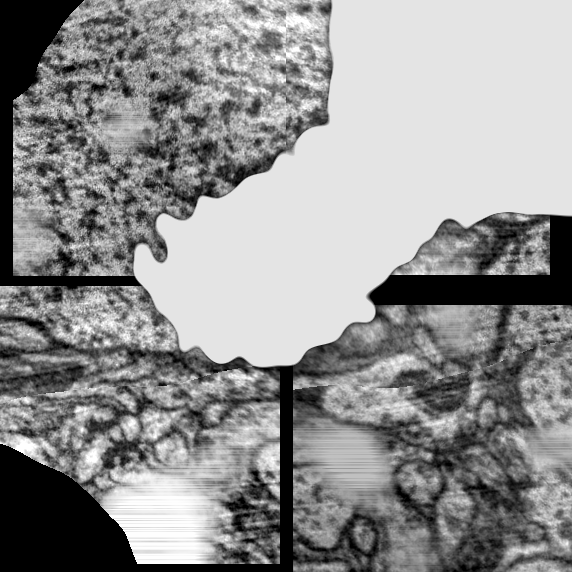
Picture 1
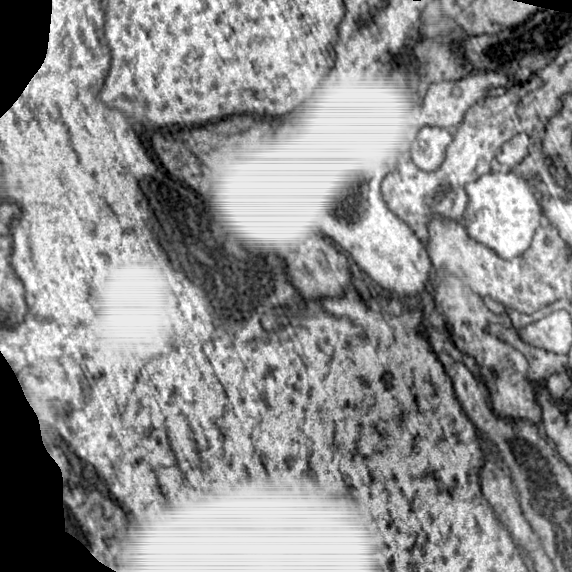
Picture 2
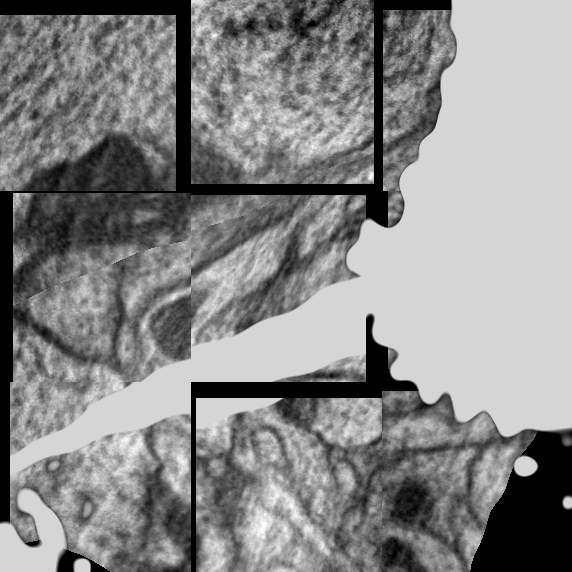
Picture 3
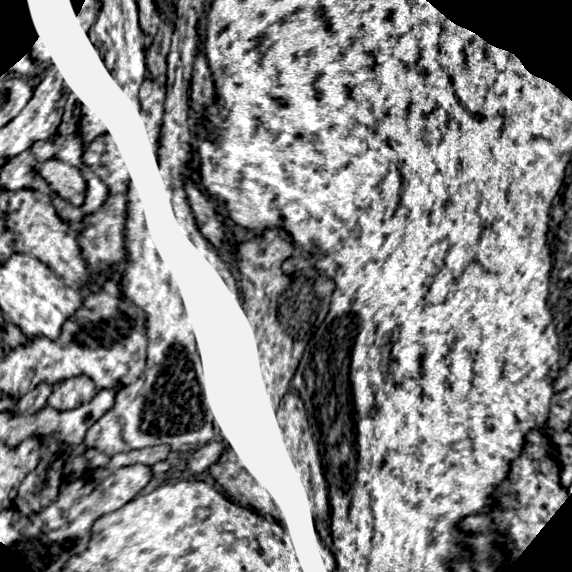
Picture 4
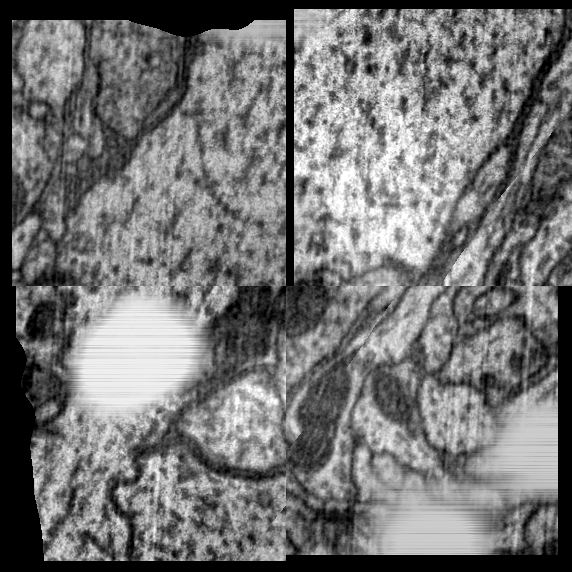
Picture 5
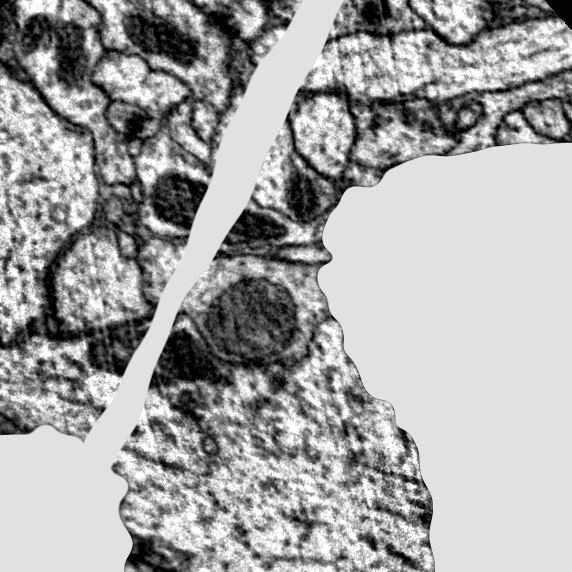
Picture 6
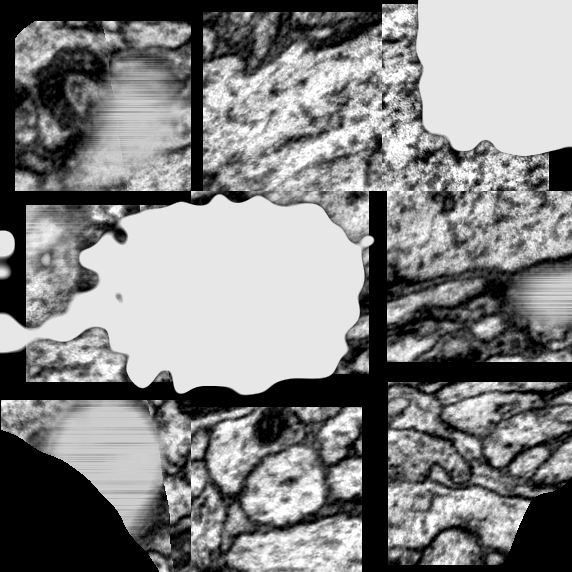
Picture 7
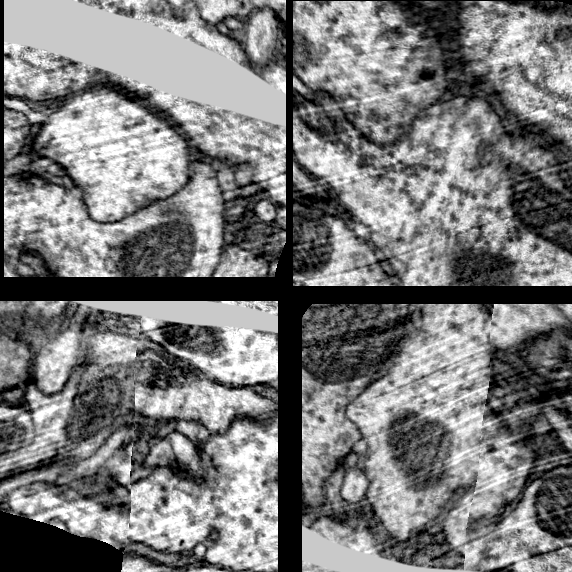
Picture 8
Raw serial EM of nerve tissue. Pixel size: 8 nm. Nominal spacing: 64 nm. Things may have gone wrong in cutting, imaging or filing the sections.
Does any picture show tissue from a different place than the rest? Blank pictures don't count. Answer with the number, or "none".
8

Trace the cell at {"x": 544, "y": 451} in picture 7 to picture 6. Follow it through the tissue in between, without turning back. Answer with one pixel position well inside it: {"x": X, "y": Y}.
{"x": 545, "y": 117}

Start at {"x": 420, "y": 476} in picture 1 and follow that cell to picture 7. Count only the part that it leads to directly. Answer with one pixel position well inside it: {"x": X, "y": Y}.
{"x": 194, "y": 477}

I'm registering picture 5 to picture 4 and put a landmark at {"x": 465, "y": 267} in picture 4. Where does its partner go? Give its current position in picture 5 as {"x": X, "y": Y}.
{"x": 207, "y": 193}

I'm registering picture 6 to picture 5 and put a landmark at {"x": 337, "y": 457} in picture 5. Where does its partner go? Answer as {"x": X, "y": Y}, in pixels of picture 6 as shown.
{"x": 181, "y": 162}

